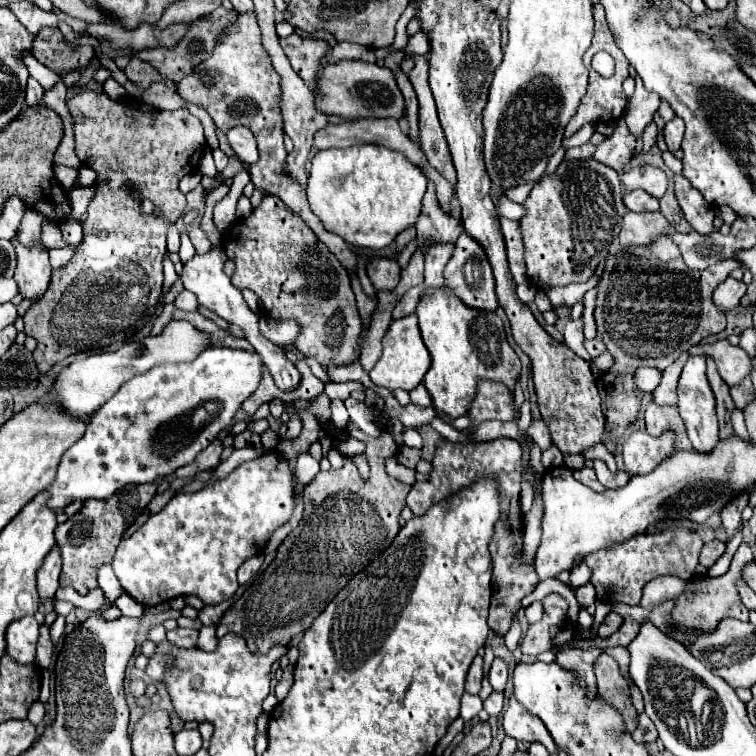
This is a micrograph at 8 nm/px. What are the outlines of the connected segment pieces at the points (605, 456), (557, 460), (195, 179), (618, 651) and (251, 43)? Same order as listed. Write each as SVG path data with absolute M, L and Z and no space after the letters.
M598 444L598 446L590 448L590 450L586 450L586 452L584 452L584 456L586 456L586 458L602 458L613 473L617 471L615 459L612 454L606 450L606 446L604 446L604 444Z
M552 446L542 454L542 464L544 466L560 466L560 464L564 464L564 456L558 452L556 446Z
M200 171L194 172L194 174L189 174L185 176L179 183L179 189L183 194L194 190L197 186L200 185L202 174Z
M610 648L608 654L612 654L612 656L618 660L620 672L624 674L624 672L628 670L628 650L626 650L626 648Z
M254 10L248 14L240 14L238 20L234 24L230 24L230 28L226 28L226 32L222 32L222 36L218 36L218 44L214 46L212 56L208 60L204 60L202 64L198 64L198 68L190 76L184 76L178 82L176 92L184 100L194 102L196 106L204 108L222 132L228 132L234 126L246 126L252 130L252 134L256 136L256 142L258 142L258 150L260 150L258 164L250 166L252 184L258 190L262 190L264 194L278 196L290 208L290 212L298 214L302 220L306 220L306 224L314 230L314 234L342 262L342 266L348 272L356 274L358 256L348 248L348 244L340 236L336 236L324 228L322 220L318 220L318 216L310 208L306 188L300 186L298 180L294 180L286 172L286 156L288 154L284 150L284 138L282 138L284 136L282 114L278 110L280 76L272 68L268 52L262 48L262 34L260 34Z

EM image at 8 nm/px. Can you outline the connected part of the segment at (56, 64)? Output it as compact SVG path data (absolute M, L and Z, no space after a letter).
M42 28L32 44L32 56L56 74L84 68L94 58L92 46L70 48L58 28Z

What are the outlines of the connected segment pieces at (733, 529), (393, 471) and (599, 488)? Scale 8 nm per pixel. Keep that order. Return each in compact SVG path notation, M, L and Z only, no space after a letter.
M742 494L742 496L736 498L734 502L730 502L730 504L728 504L726 508L722 508L722 512L720 512L722 524L724 524L726 534L728 534L728 540L732 540L734 534L736 534L736 532L740 530L740 526L742 526L740 514L742 514L744 506L748 506L748 496L746 496L746 494Z
M392 456L392 458L386 460L386 472L388 472L390 476L394 476L396 480L404 482L404 484L414 484L414 482L416 482L414 470L408 470L408 468L404 468L402 464L398 464L396 456Z
M582 468L582 470L576 470L574 474L576 474L576 480L582 480L582 484L590 486L596 492L604 492L604 486L598 482L598 478L596 478L592 468Z

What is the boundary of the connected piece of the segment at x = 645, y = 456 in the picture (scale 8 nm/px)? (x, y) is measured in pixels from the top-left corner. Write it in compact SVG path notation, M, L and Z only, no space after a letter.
M634 430L624 442L624 470L630 476L654 470L666 456L674 452L676 432L666 430L662 436L650 436L646 430Z

